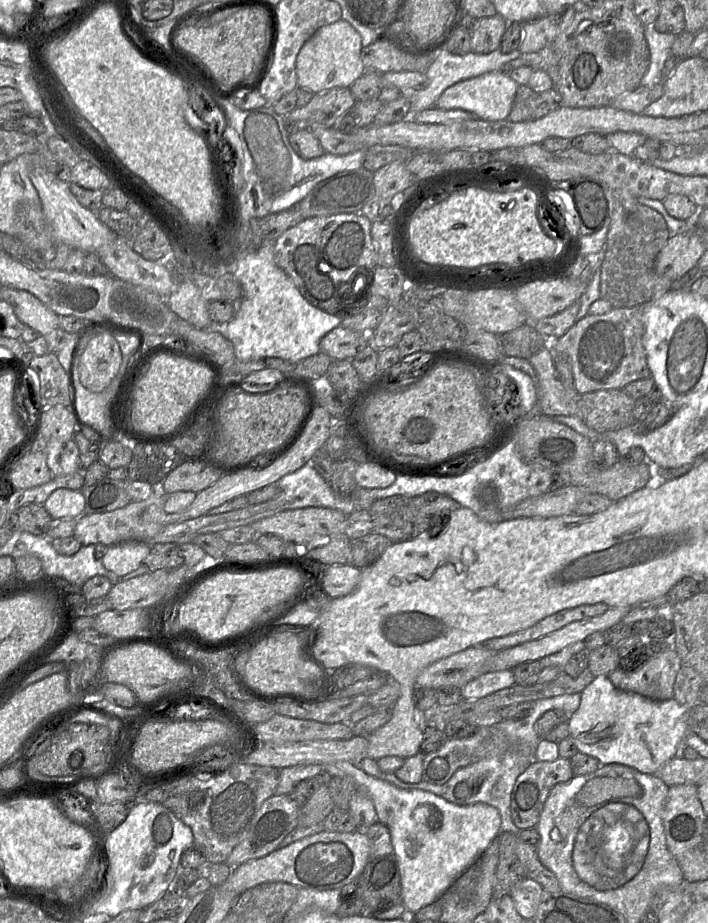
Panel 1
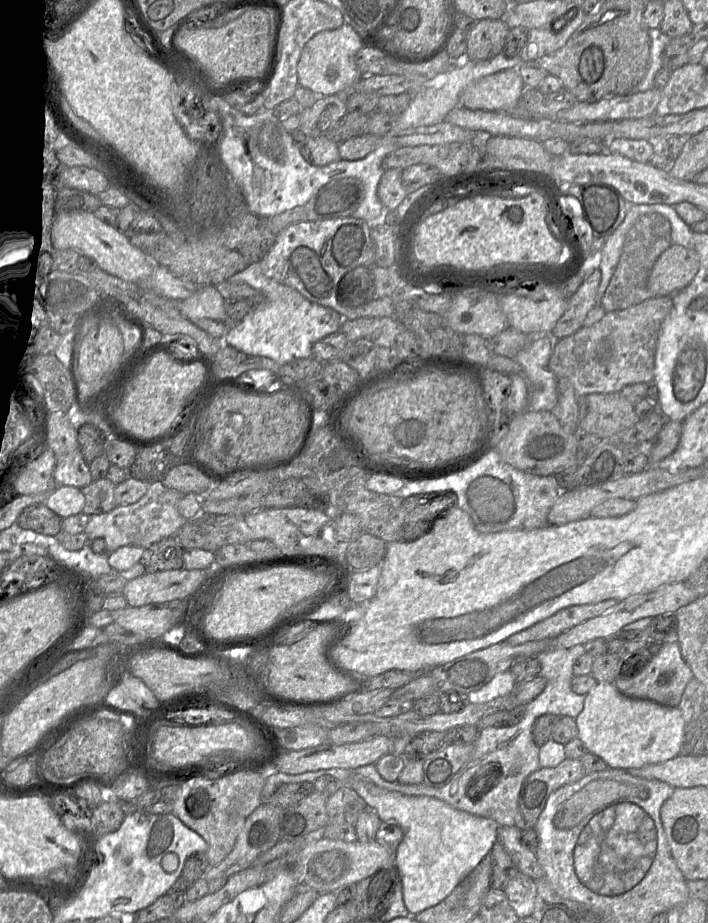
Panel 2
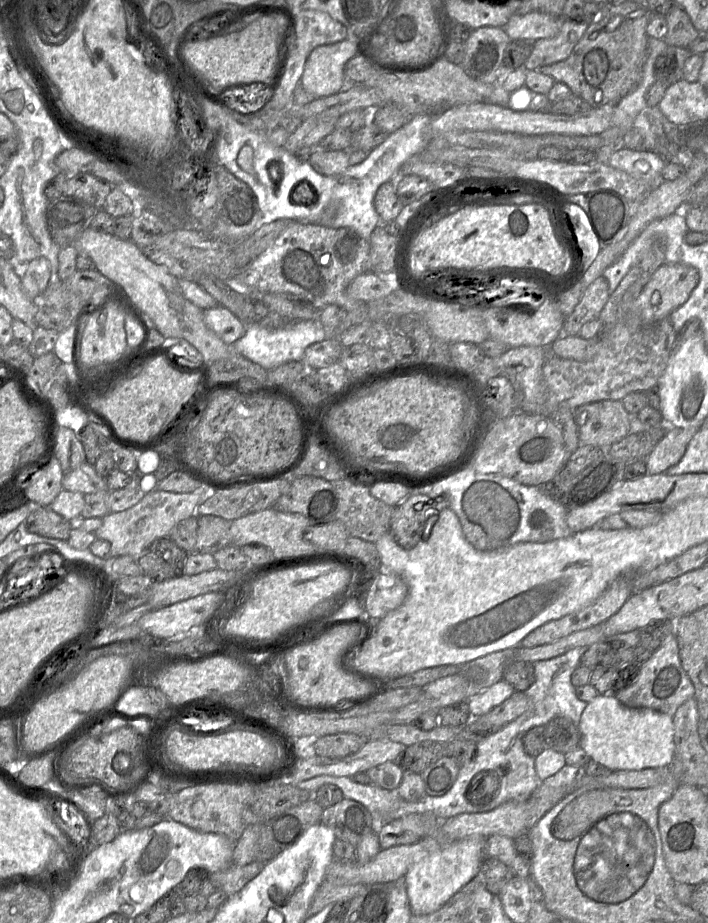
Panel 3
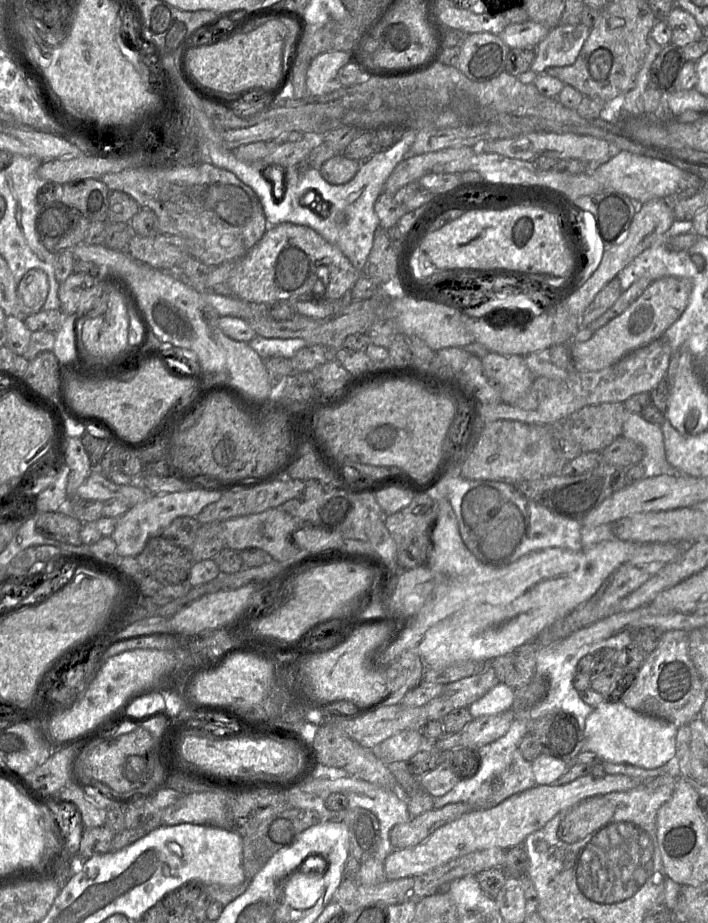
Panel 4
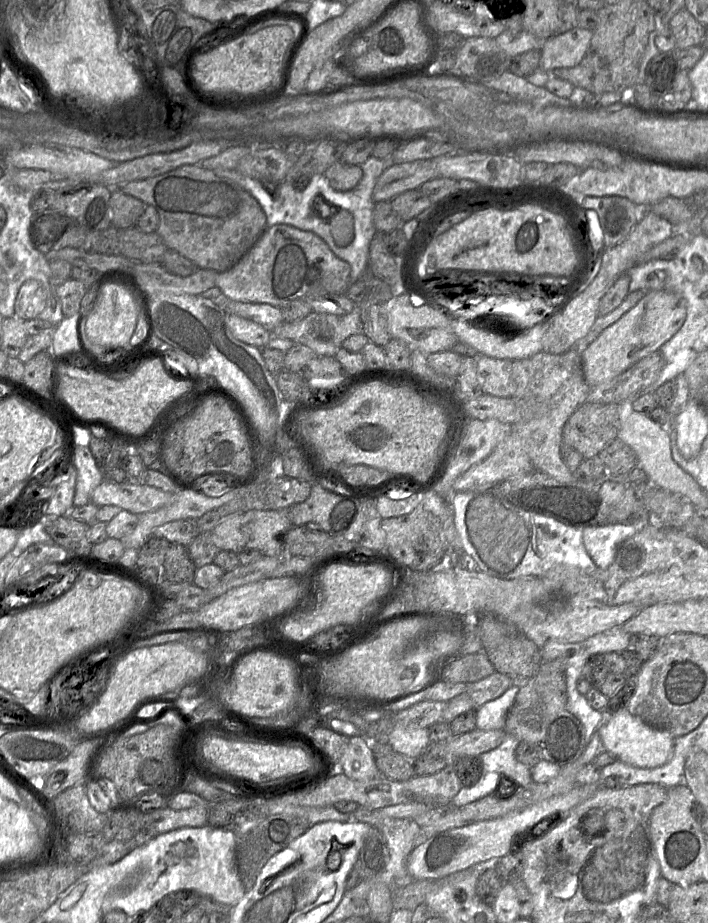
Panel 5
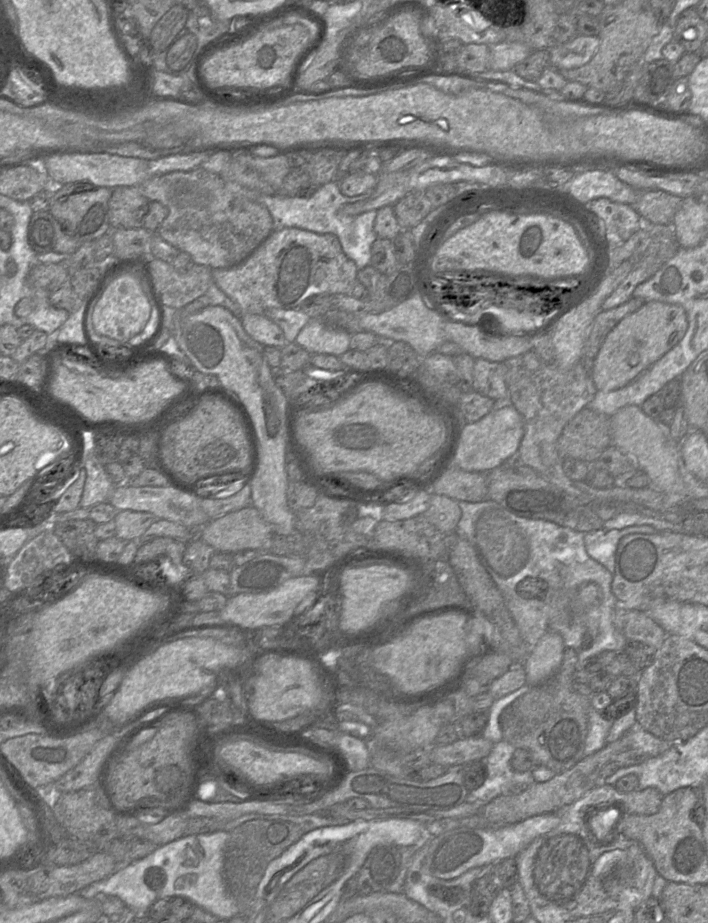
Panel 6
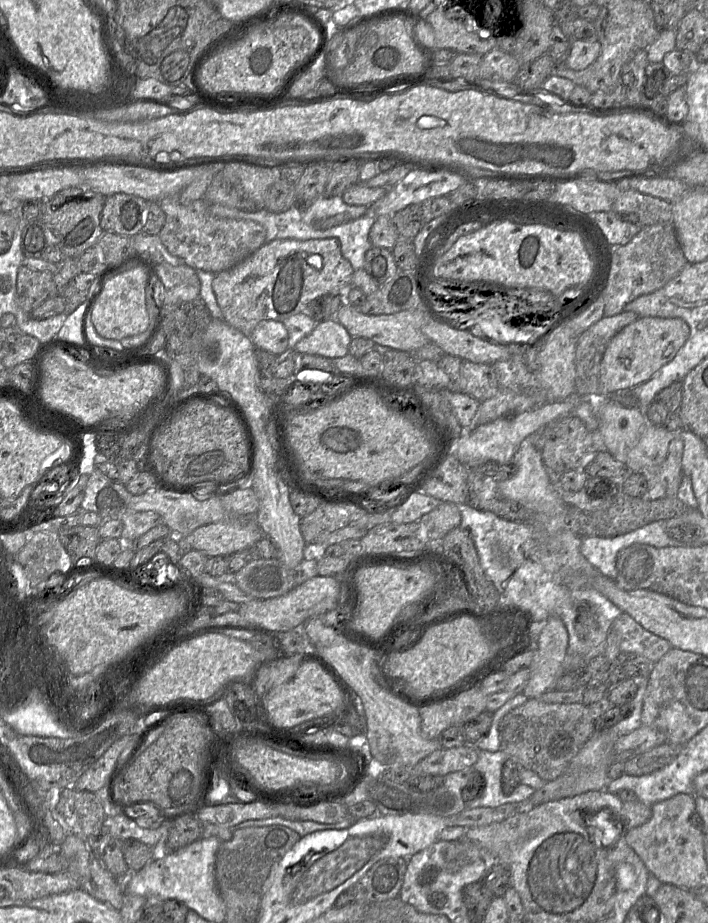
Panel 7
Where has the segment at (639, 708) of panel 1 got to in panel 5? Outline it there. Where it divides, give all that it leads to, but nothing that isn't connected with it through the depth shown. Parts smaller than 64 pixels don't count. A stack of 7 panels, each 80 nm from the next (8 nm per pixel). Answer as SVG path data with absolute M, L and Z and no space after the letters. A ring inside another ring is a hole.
M627 709L606 712L605 721L597 730L603 750L616 760L639 768L656 768L665 764L672 757L675 739L670 733L645 723L632 715Z

